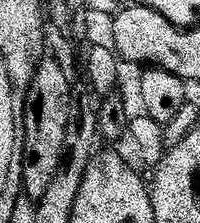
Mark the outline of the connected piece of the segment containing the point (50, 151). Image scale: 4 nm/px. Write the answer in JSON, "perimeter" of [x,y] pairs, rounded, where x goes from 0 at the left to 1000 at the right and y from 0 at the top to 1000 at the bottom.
{"perimeter":[[[235,265],[160,341],[165,408],[190,408],[190,538],[150,538],[135,556],[125,543],[120,623],[100,646],[100,843],[110,825],[130,857],[115,861],[125,892],[155,906],[220,888],[260,798],[280,798],[280,762],[310,735],[320,601],[340,583],[360,480],[350,395],[330,381],[335,345],[290,300],[285,265]]]}

